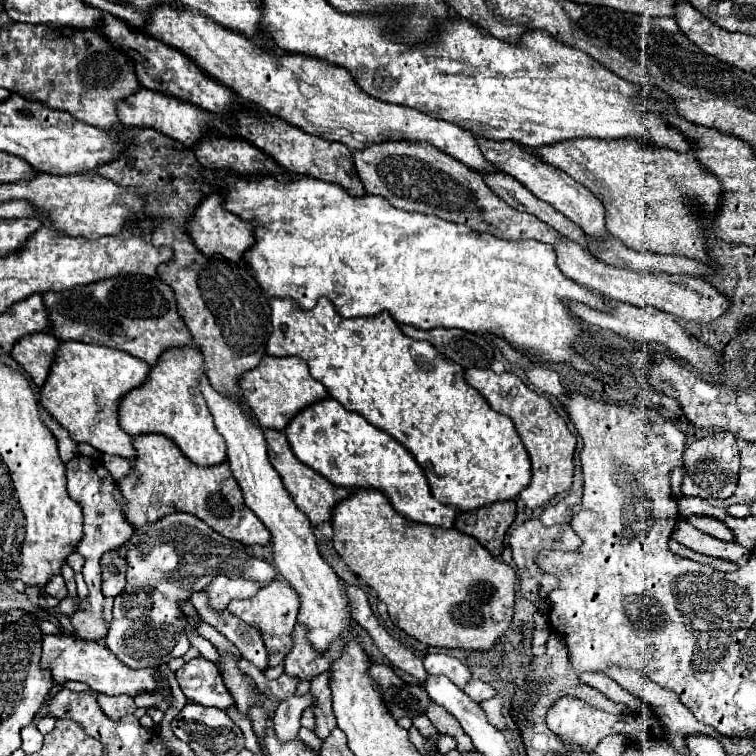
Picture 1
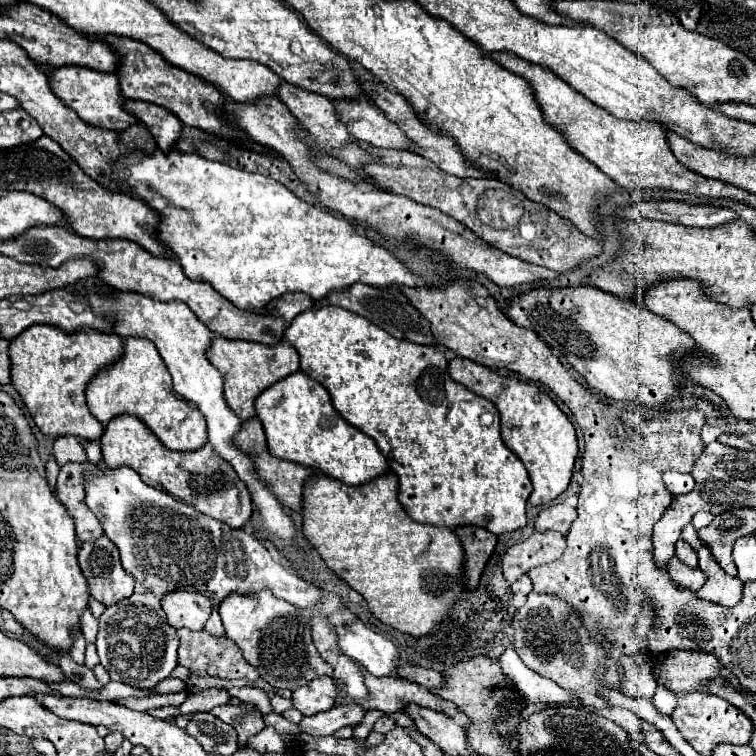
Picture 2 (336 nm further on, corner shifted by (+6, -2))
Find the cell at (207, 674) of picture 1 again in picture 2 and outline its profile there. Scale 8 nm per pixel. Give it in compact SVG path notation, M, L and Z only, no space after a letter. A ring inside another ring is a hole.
M333 706L327 712L319 712L315 716L303 716L299 723L301 732L312 736L327 736L343 726L357 726L363 720L365 710L359 706Z

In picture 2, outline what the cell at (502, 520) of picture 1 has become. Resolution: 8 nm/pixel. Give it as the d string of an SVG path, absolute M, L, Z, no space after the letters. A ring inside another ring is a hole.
M457 526L455 534L459 536L463 550L465 550L467 586L477 588L481 572L495 550L497 536L485 528L479 528L479 526Z

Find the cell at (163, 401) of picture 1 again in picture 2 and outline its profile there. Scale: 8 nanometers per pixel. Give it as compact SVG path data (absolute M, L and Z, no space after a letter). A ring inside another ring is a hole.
M125 338L125 354L113 366L101 370L87 386L87 406L91 414L109 424L115 416L135 416L147 424L147 428L169 450L199 450L207 444L207 426L203 414L187 400L175 398L171 374L165 368L155 344L145 338Z

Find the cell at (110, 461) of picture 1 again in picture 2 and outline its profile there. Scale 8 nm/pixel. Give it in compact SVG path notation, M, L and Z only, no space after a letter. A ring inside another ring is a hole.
M83 442L83 446L85 446L89 462L99 464L101 462L101 446L99 446L99 442Z

